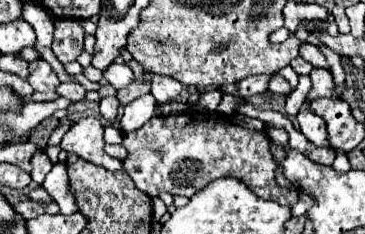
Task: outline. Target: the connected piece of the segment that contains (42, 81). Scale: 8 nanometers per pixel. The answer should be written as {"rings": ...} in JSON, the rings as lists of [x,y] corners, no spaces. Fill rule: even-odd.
{"rings":[[[38,60],[29,65],[28,82],[34,88],[32,100],[34,102],[48,102],[56,100],[56,86],[60,84],[56,72],[53,71],[48,62]]]}

